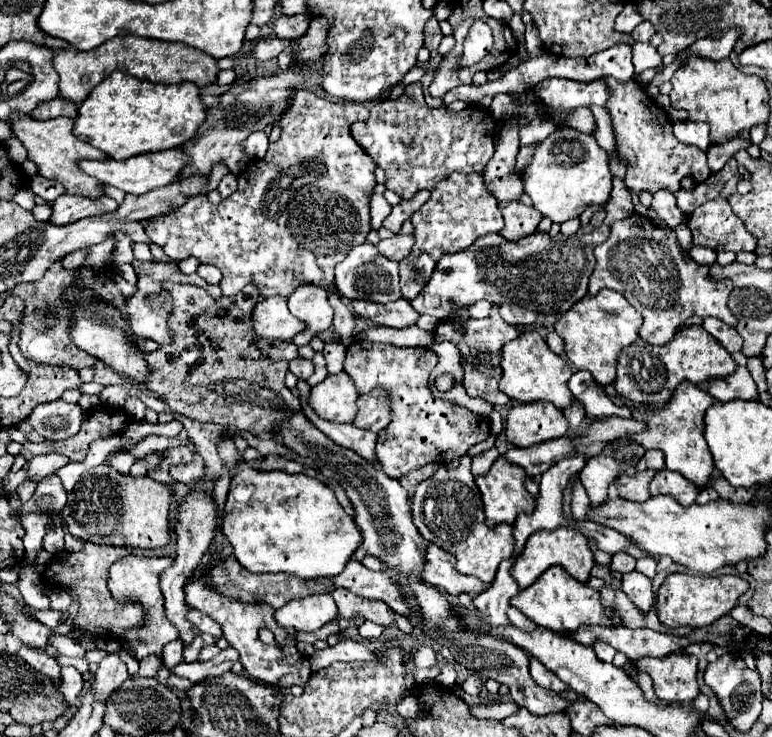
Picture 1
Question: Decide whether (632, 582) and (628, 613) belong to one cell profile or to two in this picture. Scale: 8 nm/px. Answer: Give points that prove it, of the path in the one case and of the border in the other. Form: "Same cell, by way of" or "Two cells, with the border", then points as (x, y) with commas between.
Two cells, with the border (622, 580), (621, 589), (623, 593), (630, 599), (630, 602), (637, 606), (641, 613), (648, 613), (655, 607)

